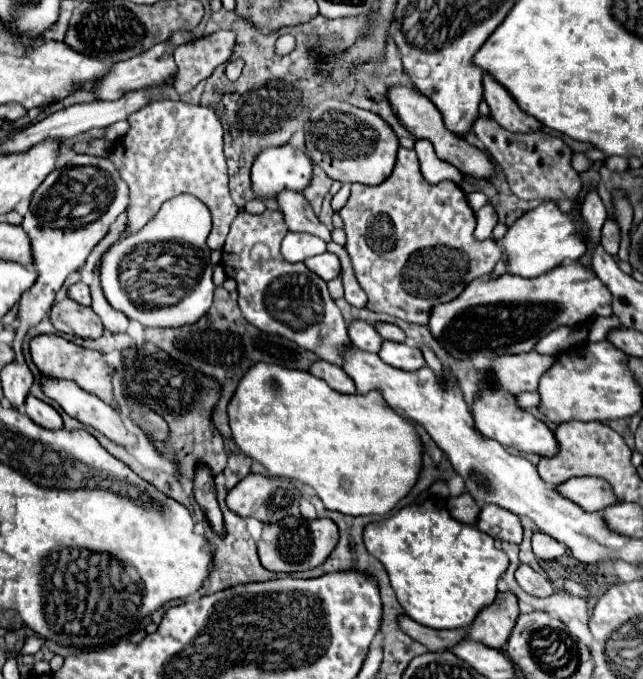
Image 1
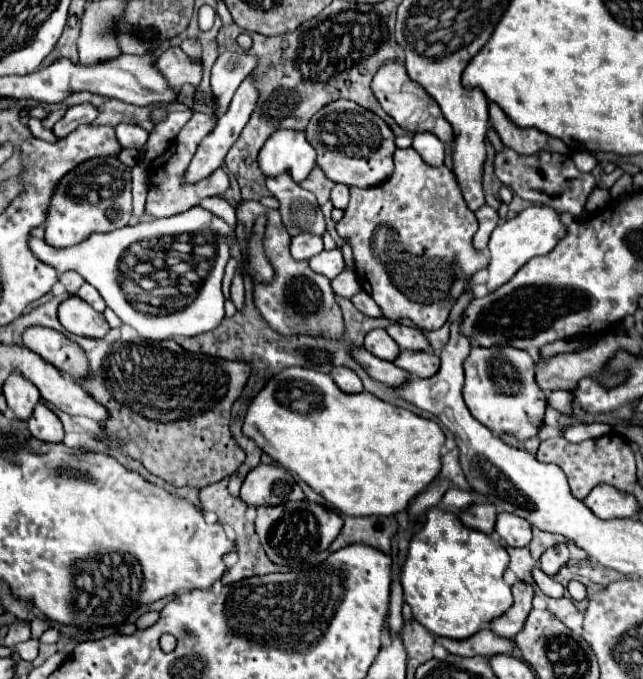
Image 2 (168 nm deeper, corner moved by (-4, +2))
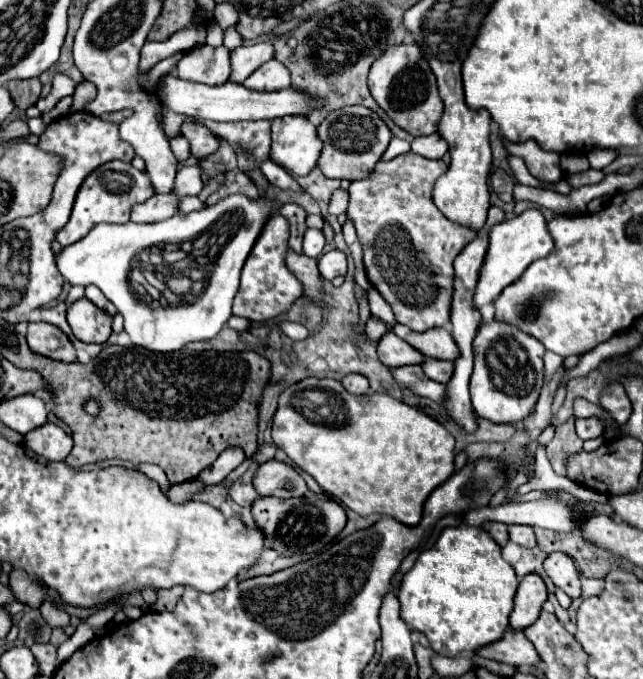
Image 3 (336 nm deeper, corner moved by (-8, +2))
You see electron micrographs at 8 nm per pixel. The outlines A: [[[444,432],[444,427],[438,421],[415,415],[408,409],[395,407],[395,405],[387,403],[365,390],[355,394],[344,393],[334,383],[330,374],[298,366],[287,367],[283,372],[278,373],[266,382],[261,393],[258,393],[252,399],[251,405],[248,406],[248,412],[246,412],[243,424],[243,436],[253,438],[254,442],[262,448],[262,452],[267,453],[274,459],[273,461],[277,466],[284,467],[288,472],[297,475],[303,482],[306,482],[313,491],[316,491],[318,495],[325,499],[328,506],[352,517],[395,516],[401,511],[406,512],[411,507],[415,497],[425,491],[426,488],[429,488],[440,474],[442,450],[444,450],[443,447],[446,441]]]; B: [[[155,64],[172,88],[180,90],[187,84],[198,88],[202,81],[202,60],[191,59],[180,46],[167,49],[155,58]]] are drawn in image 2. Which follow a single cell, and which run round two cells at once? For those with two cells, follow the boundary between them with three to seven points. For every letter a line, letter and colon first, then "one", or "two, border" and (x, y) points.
A: one
B: one

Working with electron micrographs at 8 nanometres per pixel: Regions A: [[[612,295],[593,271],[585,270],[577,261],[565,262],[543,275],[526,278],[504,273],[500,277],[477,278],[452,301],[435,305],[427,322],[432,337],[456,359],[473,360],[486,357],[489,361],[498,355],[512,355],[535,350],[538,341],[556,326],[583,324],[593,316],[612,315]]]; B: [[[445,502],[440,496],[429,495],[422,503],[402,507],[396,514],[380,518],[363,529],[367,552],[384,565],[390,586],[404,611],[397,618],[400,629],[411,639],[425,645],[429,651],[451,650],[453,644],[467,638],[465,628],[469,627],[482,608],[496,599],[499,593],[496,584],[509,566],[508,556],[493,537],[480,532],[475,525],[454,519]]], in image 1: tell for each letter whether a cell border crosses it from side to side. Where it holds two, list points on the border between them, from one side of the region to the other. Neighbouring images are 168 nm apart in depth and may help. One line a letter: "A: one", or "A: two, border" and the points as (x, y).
A: one
B: two, border (404, 614), (431, 628), (446, 629), (458, 627), (464, 629)

